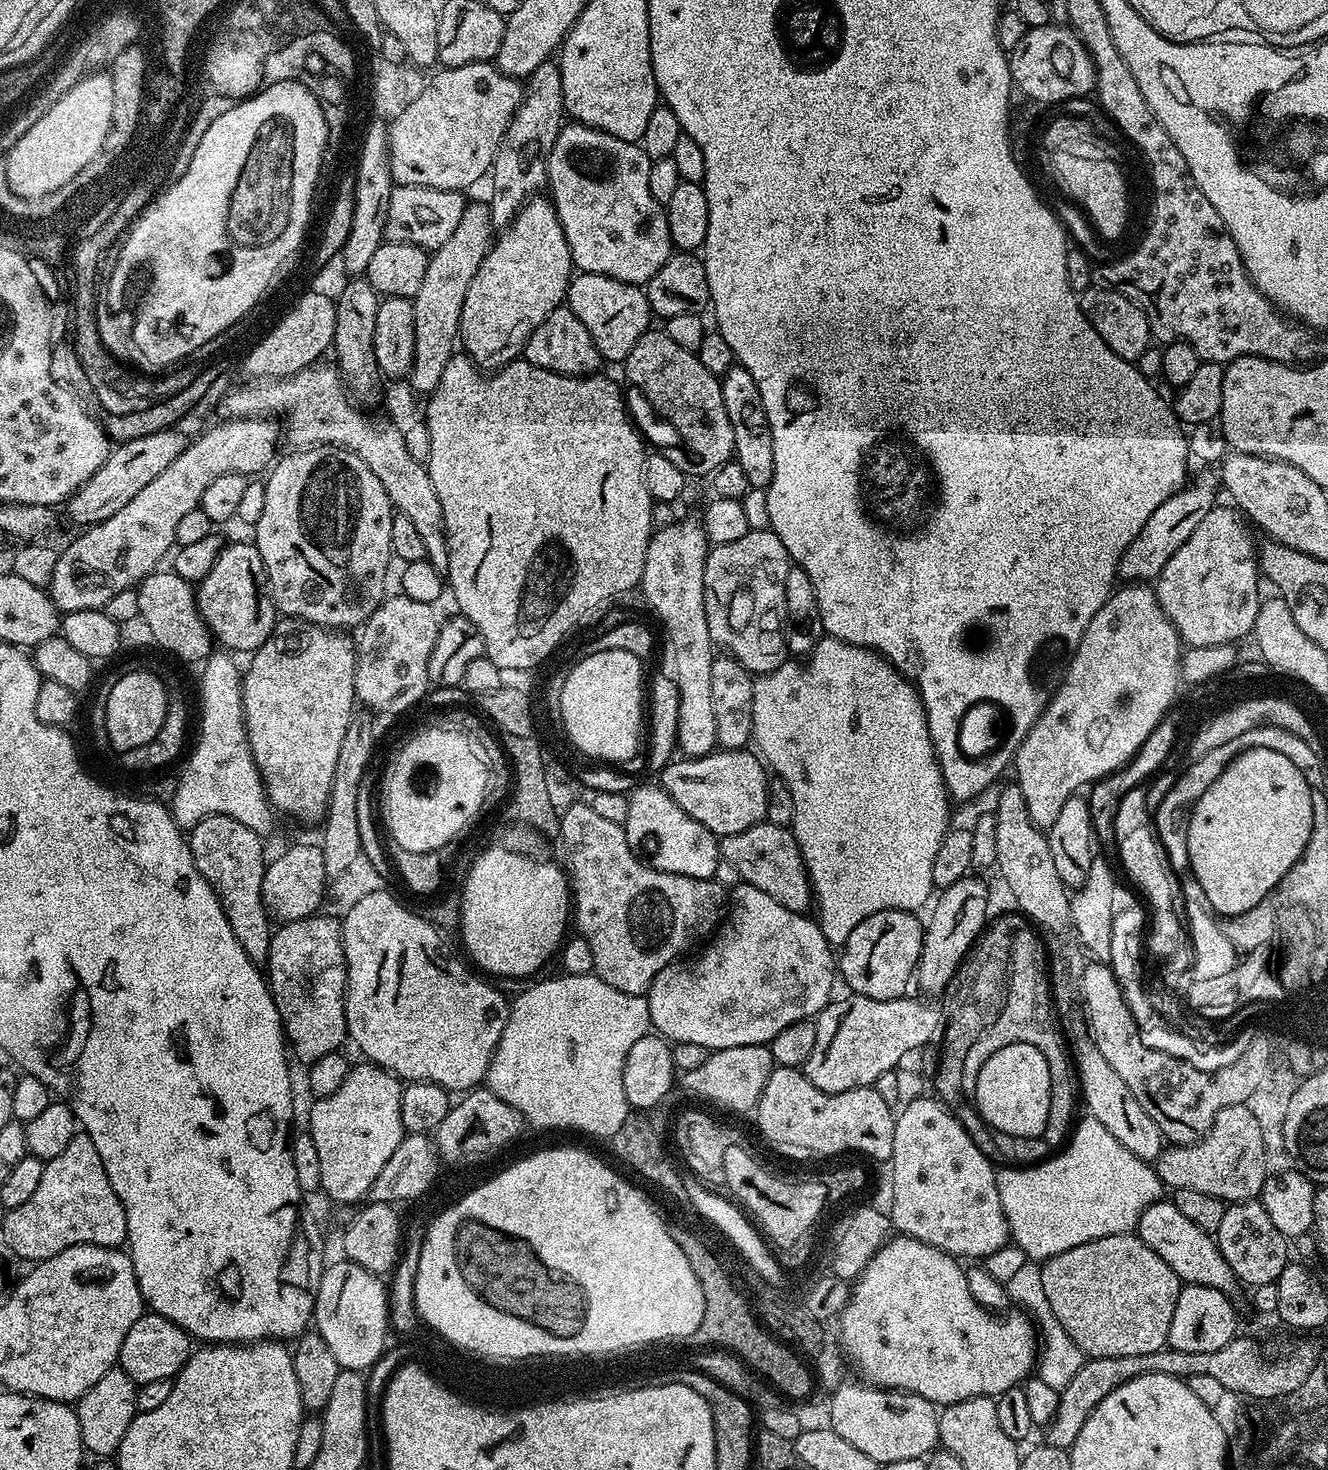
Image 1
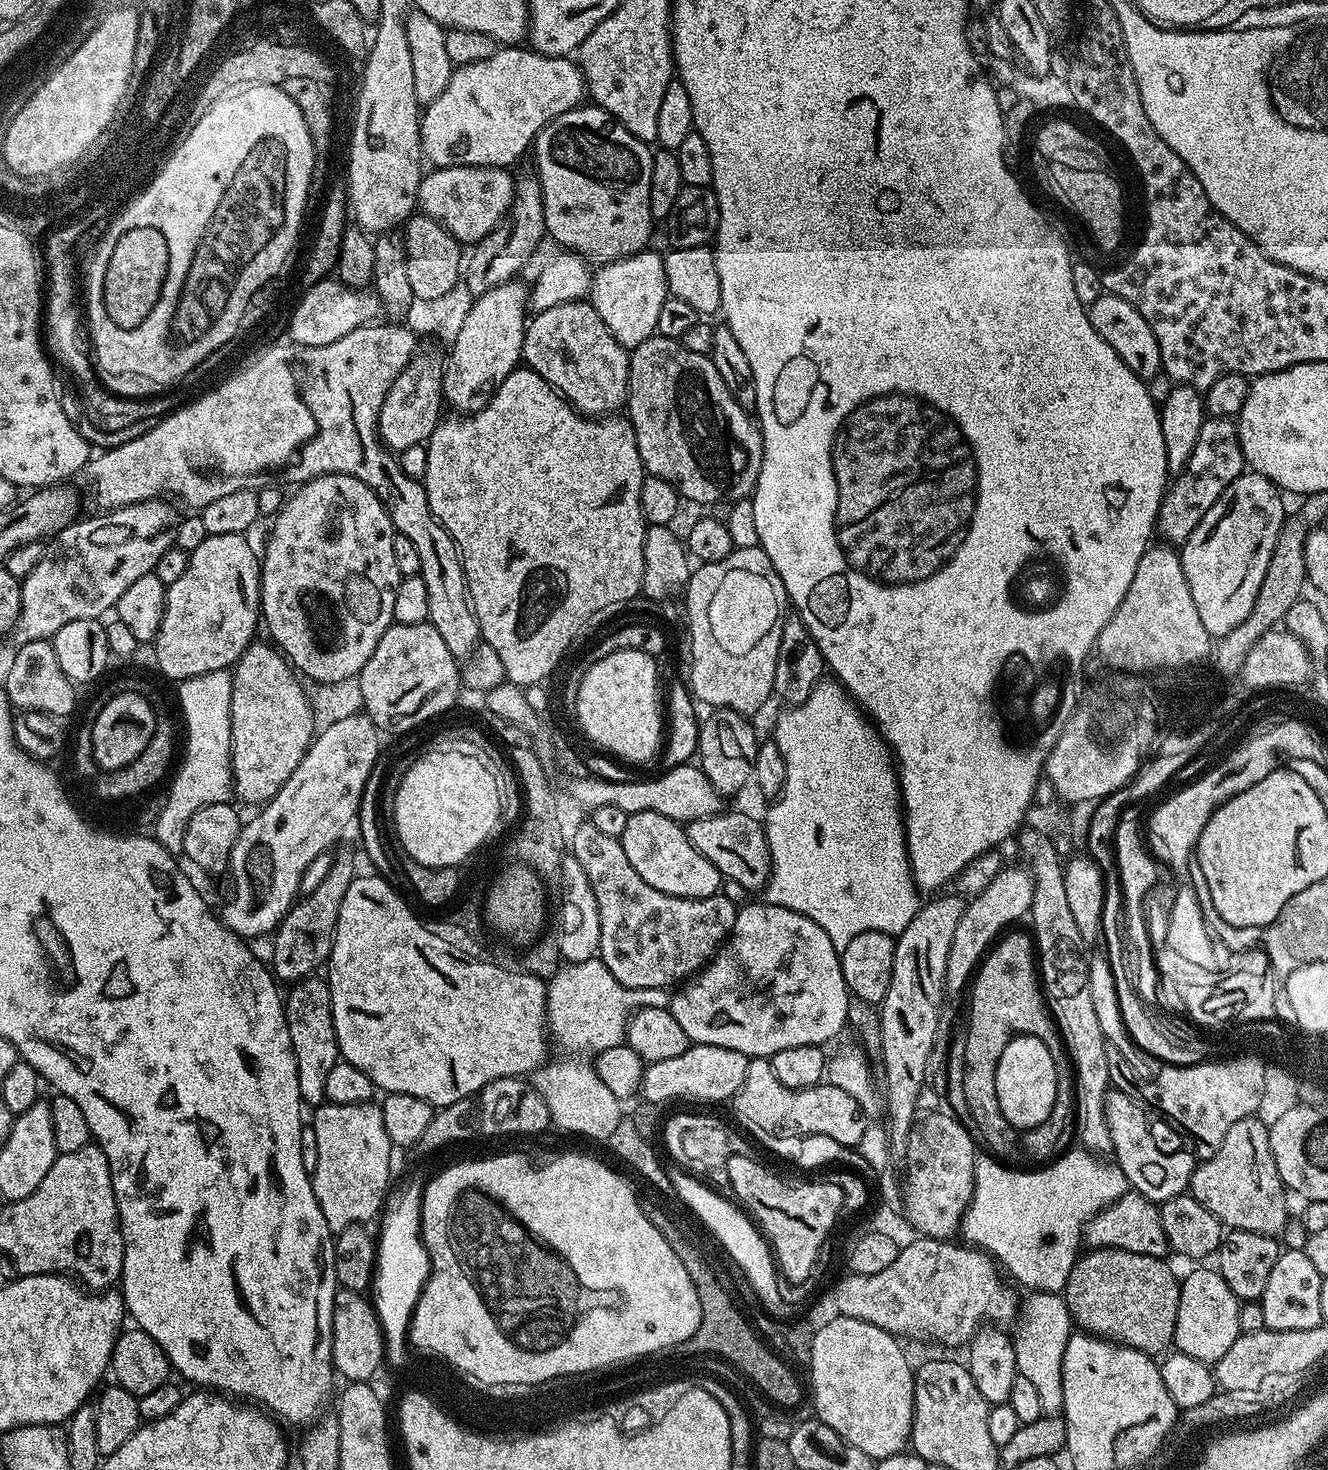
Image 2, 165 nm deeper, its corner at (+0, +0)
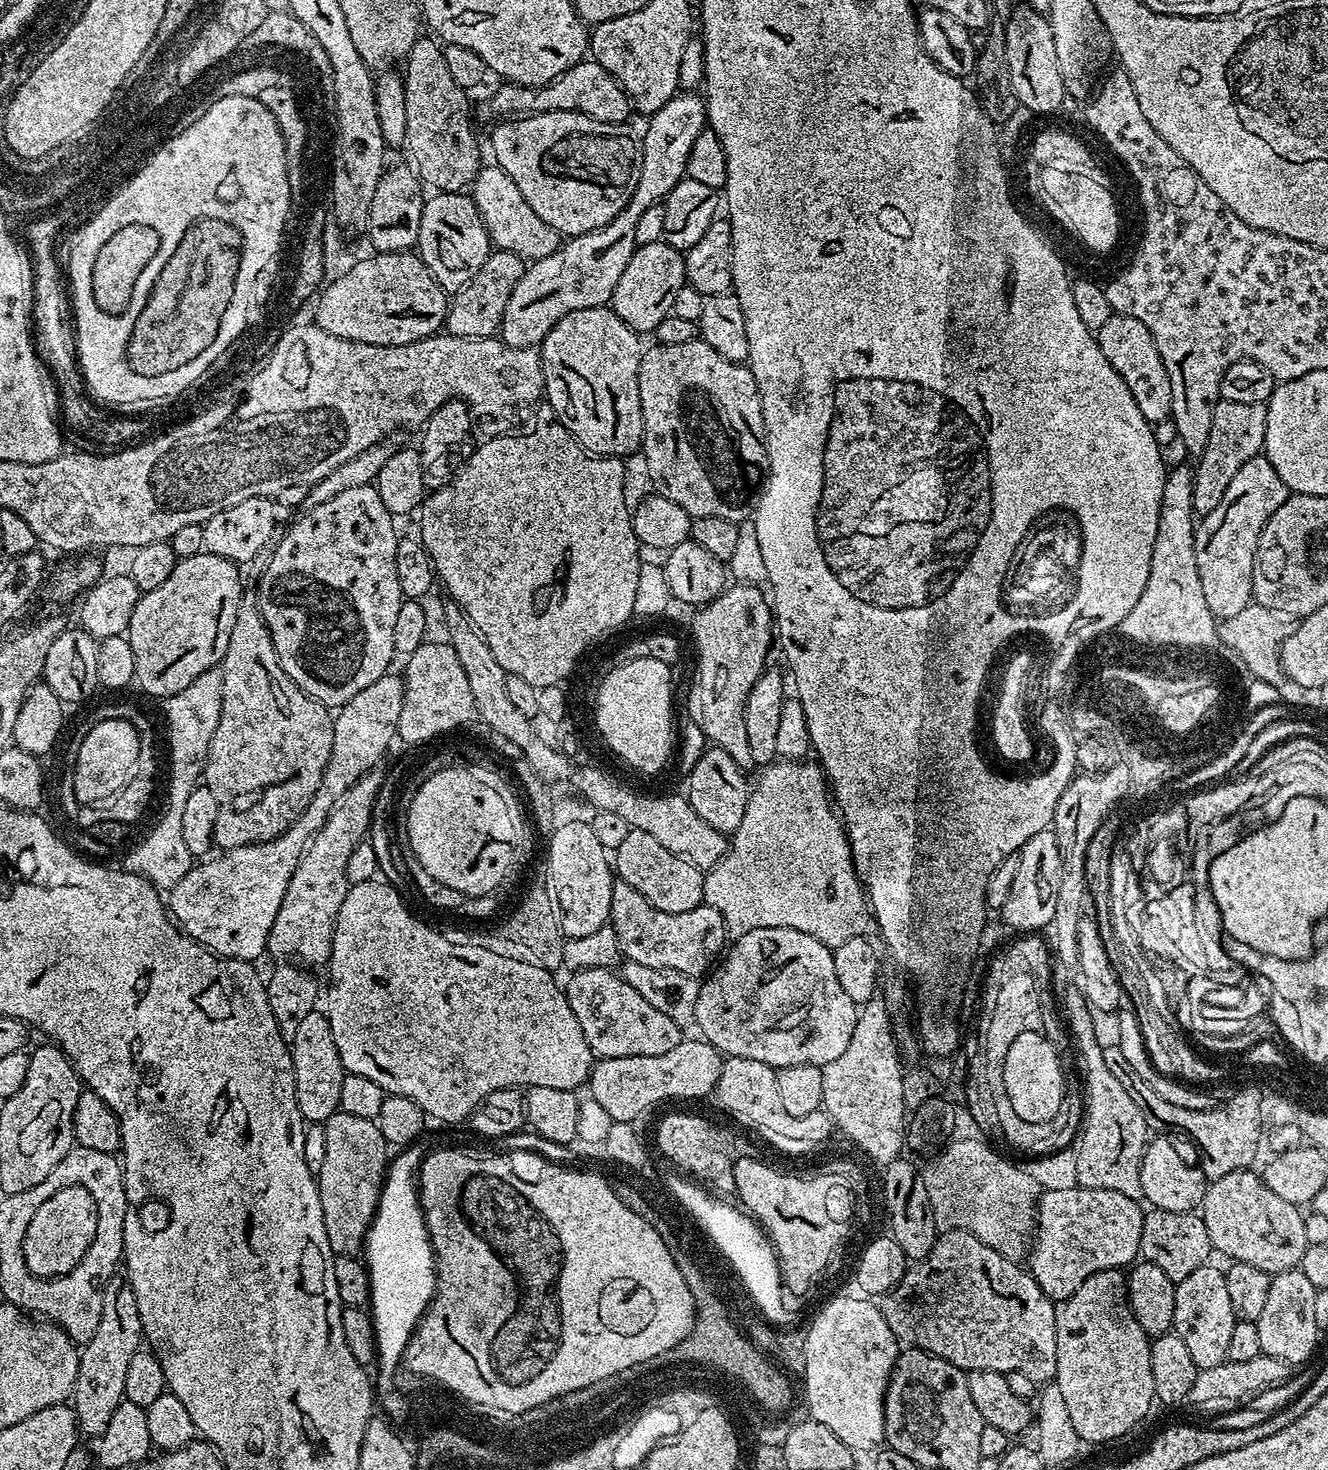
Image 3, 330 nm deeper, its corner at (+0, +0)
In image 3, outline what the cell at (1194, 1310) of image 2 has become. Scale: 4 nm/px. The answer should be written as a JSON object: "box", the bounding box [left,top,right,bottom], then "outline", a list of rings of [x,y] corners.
{"box":[1172,1262,1238,1369],"outline":[[[1209,1262],[1198,1266],[1198,1270],[1177,1283],[1174,1294],[1172,1327],[1176,1336],[1186,1342],[1190,1358],[1194,1358],[1197,1369],[1218,1366],[1227,1360],[1226,1349],[1230,1346],[1230,1338],[1234,1335],[1234,1326],[1238,1319],[1234,1306],[1230,1306],[1225,1269],[1215,1268],[1214,1264]]]}

